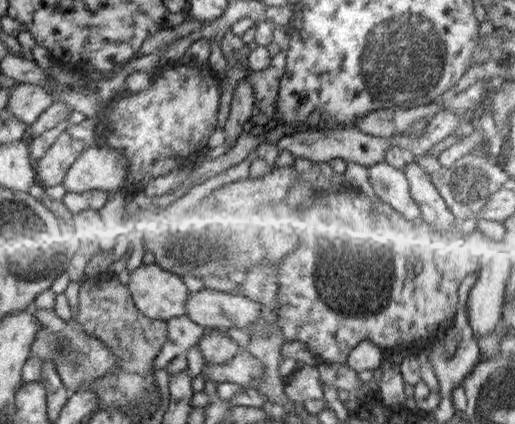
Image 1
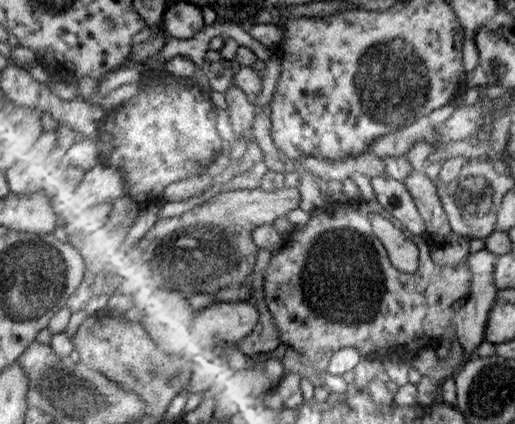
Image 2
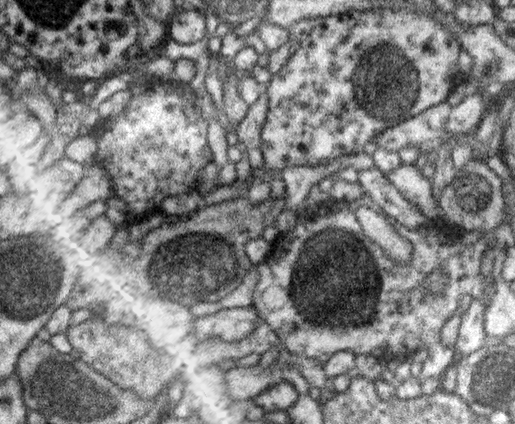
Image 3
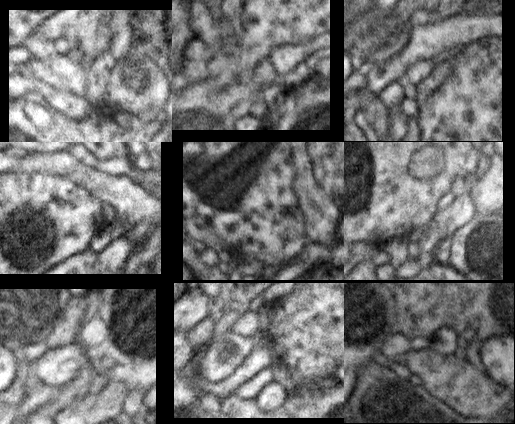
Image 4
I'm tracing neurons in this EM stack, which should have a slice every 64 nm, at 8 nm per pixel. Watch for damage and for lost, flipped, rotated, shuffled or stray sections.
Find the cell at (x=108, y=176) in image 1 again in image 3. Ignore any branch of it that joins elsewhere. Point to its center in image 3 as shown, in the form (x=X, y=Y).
(x=96, y=185)

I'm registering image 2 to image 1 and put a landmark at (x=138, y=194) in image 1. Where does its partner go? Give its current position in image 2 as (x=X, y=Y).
(x=152, y=200)

